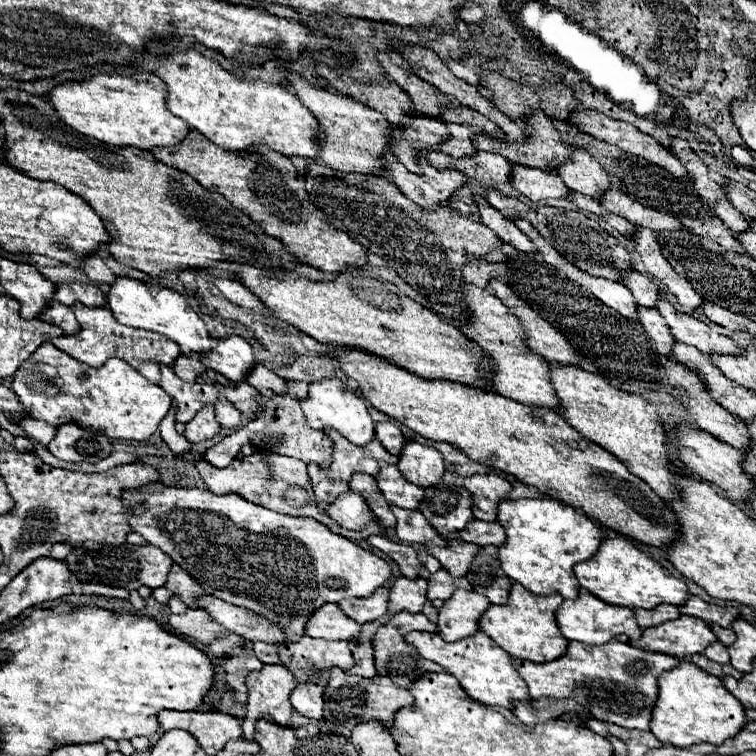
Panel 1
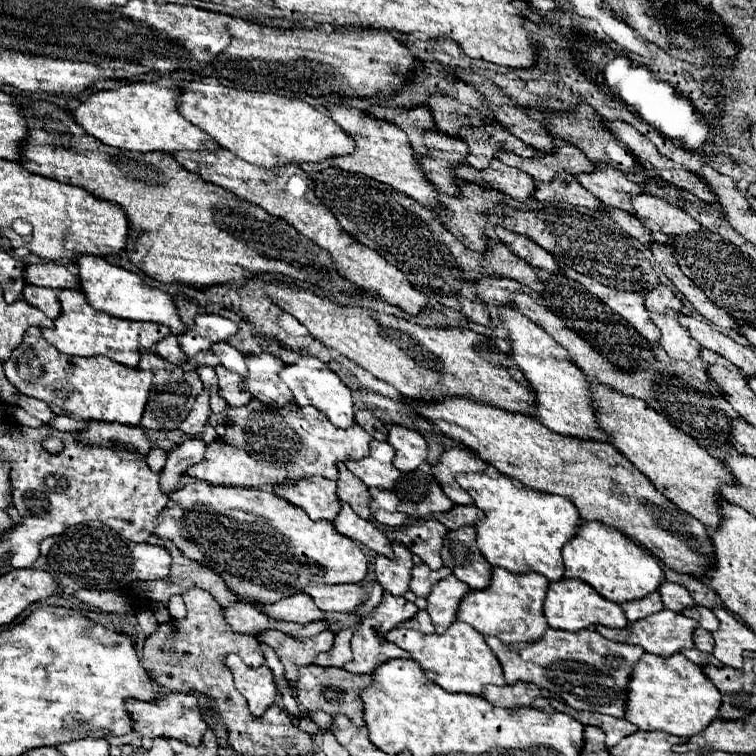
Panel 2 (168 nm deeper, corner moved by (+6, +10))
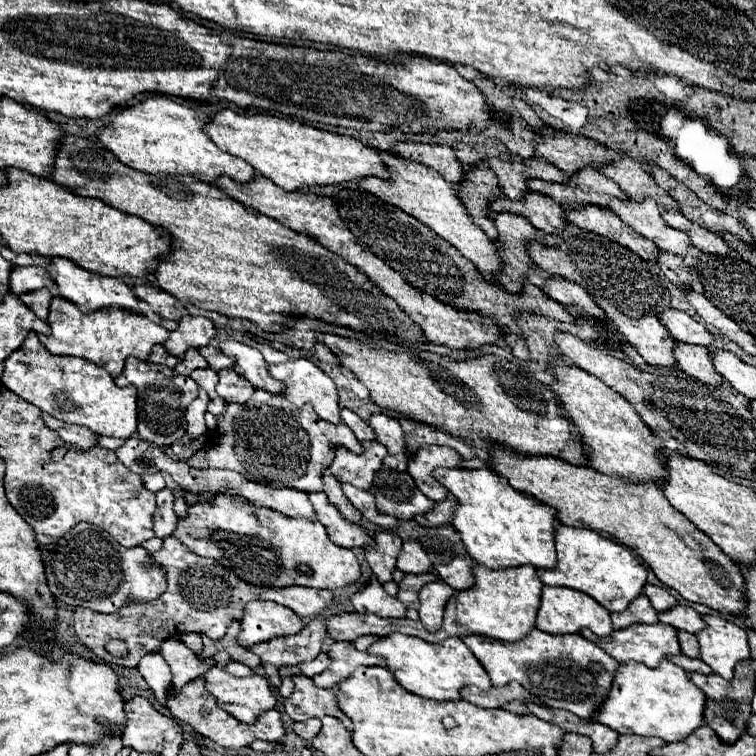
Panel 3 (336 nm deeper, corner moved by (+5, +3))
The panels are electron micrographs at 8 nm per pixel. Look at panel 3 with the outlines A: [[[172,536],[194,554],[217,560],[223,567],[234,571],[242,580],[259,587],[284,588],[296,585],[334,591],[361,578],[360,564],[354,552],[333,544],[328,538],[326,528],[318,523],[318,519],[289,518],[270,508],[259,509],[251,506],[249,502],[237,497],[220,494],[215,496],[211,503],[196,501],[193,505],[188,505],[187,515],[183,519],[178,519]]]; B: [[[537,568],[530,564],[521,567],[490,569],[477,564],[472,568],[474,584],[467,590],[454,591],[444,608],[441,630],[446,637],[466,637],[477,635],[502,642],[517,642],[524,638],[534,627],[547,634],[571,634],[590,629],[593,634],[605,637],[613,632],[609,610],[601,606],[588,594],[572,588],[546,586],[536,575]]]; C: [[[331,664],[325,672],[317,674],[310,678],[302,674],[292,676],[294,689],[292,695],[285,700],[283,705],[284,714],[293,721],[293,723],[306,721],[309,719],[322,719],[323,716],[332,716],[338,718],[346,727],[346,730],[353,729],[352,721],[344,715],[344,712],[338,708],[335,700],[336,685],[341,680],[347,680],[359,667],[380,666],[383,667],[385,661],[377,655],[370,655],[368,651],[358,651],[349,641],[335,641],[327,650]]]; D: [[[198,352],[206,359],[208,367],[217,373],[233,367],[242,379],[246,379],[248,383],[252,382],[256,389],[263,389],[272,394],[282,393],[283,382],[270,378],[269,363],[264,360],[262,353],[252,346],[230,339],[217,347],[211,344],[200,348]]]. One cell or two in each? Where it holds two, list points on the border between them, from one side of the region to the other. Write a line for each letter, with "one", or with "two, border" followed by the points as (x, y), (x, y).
A: one
B: two, border (545, 585), (540, 592), (539, 605), (534, 622), (535, 626)
C: two, border (311, 678), (318, 687), (335, 688)
D: two, border (216, 347), (232, 360), (233, 366)

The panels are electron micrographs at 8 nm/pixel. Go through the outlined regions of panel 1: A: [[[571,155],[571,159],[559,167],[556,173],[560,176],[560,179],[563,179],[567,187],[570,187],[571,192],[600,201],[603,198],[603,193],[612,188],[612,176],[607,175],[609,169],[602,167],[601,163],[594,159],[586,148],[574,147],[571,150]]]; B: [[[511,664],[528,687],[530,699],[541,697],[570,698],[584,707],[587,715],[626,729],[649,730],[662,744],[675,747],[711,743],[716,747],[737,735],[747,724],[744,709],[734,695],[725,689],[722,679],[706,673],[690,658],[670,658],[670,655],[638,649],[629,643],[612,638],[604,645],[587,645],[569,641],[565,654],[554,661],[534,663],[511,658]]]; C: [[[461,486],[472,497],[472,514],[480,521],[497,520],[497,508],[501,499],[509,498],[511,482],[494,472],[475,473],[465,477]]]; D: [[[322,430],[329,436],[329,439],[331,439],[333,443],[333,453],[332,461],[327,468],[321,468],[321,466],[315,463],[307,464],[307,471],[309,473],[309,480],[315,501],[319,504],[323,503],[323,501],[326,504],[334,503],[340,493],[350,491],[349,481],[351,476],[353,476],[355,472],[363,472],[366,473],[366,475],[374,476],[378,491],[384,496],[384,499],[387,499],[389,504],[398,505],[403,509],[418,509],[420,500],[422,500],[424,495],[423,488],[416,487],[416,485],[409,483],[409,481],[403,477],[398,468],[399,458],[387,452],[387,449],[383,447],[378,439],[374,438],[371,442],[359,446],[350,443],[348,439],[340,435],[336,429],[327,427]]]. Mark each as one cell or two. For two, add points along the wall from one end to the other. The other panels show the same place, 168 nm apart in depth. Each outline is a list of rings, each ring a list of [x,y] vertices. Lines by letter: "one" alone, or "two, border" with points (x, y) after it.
A: one
B: two, border (682, 662), (664, 670), (656, 678), (657, 690), (650, 710), (649, 729)
C: one
D: two, border (397, 464), (383, 461), (379, 465), (379, 470), (373, 475)

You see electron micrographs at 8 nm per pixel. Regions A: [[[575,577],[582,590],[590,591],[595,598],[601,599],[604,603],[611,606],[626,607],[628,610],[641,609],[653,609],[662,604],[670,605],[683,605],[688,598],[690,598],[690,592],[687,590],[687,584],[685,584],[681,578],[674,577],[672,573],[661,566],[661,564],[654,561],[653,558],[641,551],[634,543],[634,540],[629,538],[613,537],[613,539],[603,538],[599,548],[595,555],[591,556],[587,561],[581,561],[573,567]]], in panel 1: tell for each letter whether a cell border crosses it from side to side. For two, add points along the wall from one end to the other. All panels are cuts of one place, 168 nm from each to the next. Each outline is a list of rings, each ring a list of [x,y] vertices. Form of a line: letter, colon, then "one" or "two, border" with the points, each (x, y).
A: one

